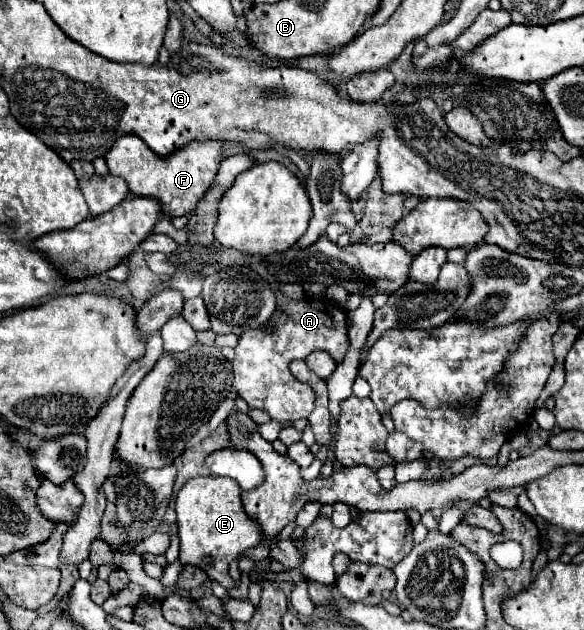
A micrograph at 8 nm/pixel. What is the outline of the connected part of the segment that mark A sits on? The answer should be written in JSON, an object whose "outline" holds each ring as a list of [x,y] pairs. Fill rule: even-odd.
{"outline":[[[278,283],[271,284],[271,289],[277,295],[277,311],[269,319],[275,331],[267,333],[267,325],[261,325],[259,329],[249,329],[239,337],[233,359],[233,385],[251,409],[261,409],[279,423],[291,423],[309,417],[313,411],[315,393],[309,385],[291,375],[289,363],[295,359],[305,359],[313,351],[327,351],[341,363],[349,349],[347,313],[329,299],[323,301],[305,297],[303,301],[291,301],[279,291]]]}

